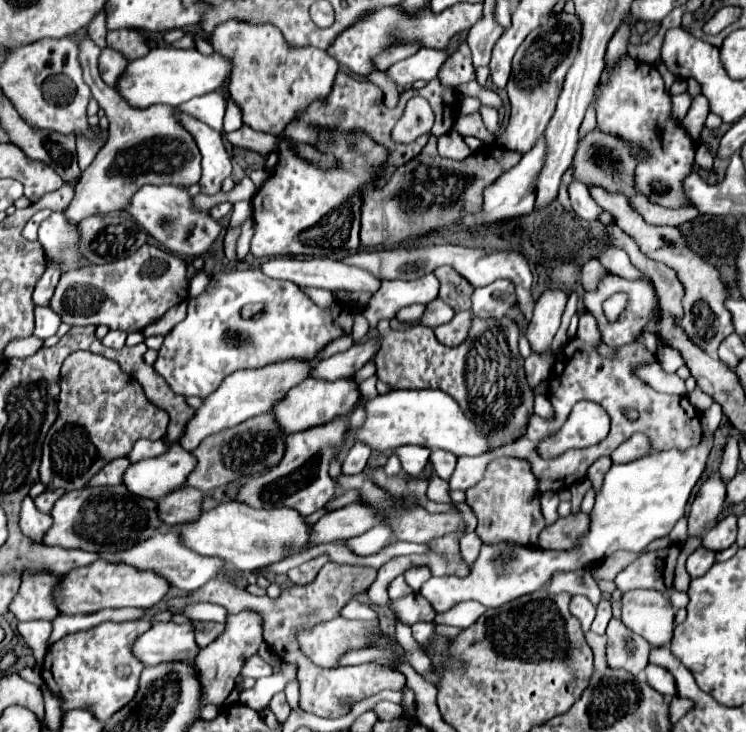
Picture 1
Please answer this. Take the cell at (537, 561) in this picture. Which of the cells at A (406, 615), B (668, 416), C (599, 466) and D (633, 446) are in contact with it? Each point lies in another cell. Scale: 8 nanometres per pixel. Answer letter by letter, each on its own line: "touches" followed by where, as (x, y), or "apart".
A: touches (428, 601)
B: touches (676, 448)
C: touches (602, 479)
D: touches (631, 460)

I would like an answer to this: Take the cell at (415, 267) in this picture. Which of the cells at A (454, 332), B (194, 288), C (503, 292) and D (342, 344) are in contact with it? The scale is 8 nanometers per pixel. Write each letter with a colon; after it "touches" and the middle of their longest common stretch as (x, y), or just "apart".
A: apart
B: apart
C: touches (503, 278)
D: apart

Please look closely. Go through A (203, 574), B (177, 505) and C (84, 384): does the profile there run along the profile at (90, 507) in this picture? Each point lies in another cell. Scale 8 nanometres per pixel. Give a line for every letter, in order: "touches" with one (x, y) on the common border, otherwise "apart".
A: touches (129, 547)
B: touches (158, 513)
C: touches (75, 489)

